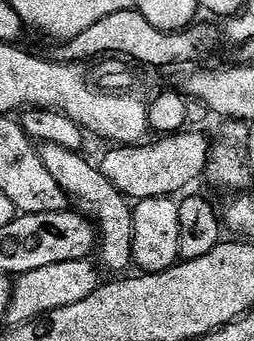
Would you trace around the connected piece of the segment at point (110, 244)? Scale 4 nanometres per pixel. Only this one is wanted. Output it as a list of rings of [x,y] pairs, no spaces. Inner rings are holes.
[[[43,143],[38,147],[38,156],[44,161],[48,173],[56,177],[56,185],[76,204],[77,210],[93,221],[98,228],[97,258],[102,258],[101,266],[110,271],[122,271],[131,266],[134,257],[134,213],[126,196],[121,195],[104,177],[101,166],[89,163],[82,151],[64,149],[64,145]]]

